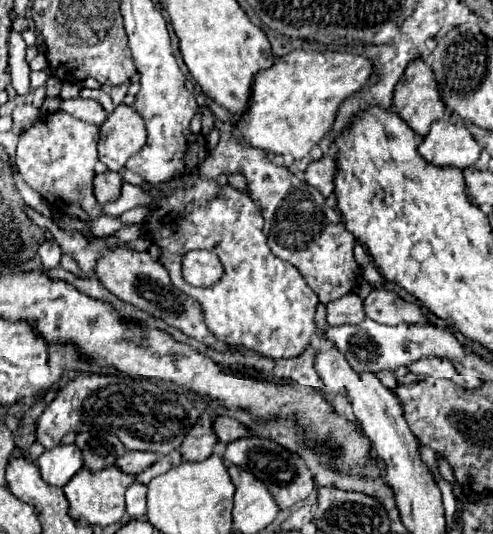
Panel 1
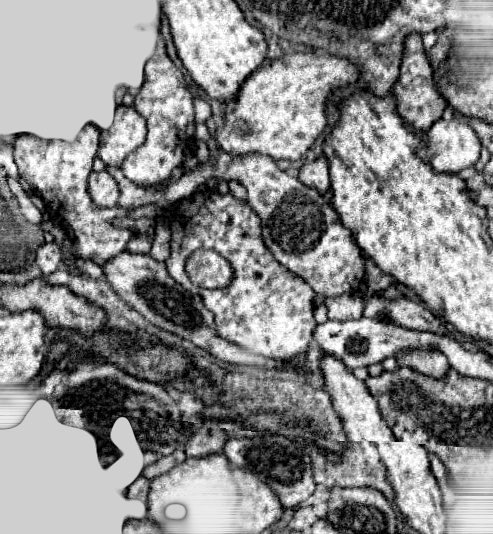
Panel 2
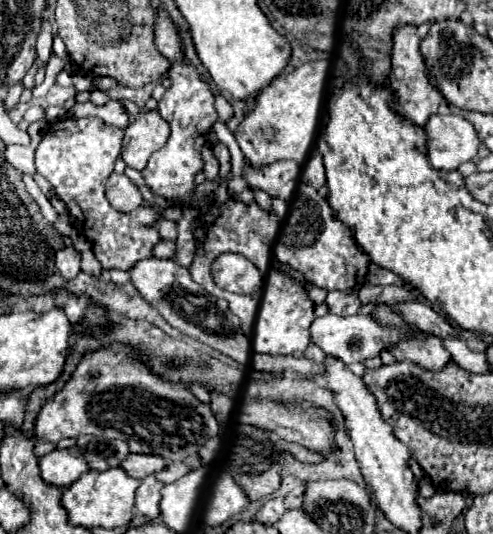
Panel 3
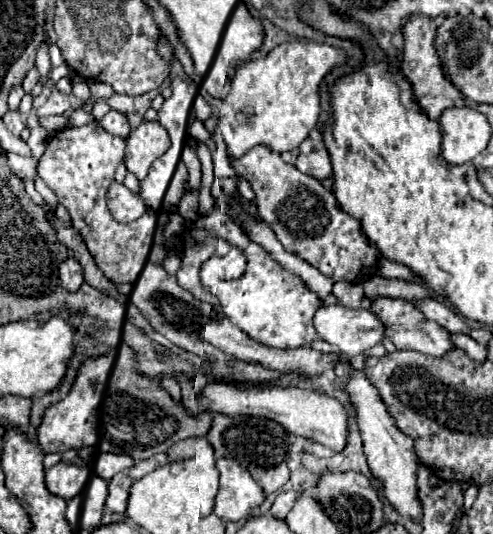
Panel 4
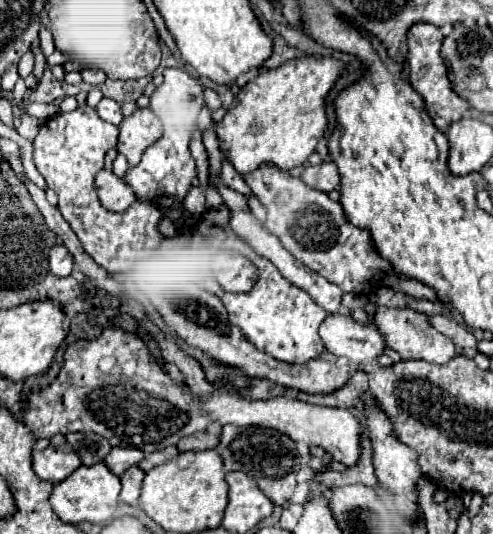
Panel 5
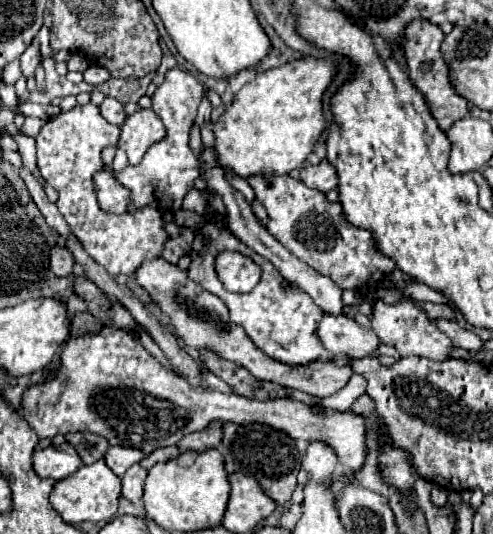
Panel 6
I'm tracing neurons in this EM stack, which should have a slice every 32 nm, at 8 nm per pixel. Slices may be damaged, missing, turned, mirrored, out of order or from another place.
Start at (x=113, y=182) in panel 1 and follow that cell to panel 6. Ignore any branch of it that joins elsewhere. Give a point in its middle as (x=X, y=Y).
(x=112, y=198)

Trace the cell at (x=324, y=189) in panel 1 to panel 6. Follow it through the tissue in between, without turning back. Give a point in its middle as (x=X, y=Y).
(x=323, y=178)

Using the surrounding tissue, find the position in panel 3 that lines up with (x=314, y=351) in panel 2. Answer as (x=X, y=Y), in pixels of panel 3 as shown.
(x=313, y=348)

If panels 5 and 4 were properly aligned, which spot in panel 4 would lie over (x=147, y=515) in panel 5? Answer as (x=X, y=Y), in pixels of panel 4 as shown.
(x=137, y=521)

